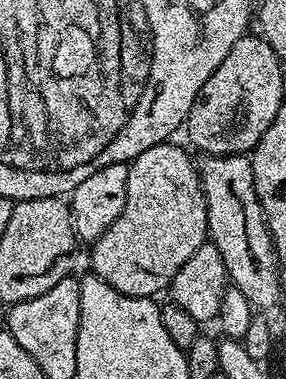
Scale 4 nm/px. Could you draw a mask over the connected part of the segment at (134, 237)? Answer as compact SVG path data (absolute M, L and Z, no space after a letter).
M170 141L151 145L147 153L139 153L139 157L133 159L127 173L127 201L123 205L123 213L119 213L117 220L92 244L92 274L124 295L144 299L157 297L160 291L164 292L173 284L175 273L191 261L191 253L208 240L207 201L197 175L197 163L175 144Z

